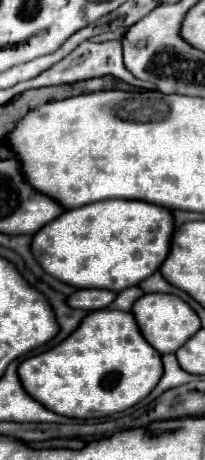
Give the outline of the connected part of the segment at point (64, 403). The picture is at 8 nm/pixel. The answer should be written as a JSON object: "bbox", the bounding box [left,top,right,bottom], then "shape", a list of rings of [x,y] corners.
{"bbox":[18,309,164,419],"shape":[[[102,309],[86,315],[80,327],[54,349],[24,359],[18,375],[24,389],[46,409],[64,417],[98,419],[148,397],[162,379],[164,365],[162,355],[142,339],[132,313]]]}

